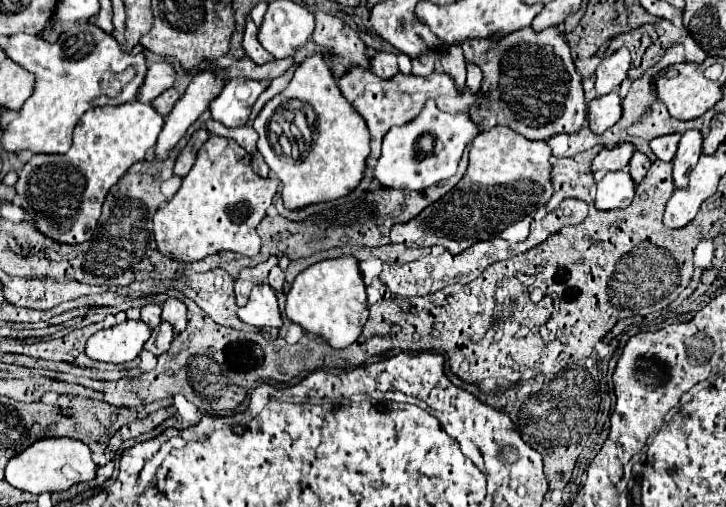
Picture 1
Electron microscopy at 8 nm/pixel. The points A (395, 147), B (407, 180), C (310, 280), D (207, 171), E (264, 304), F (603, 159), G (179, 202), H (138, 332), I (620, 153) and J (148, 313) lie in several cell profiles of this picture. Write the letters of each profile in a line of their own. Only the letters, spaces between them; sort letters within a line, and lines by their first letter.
A B
C
D G
E
F I
H
J

